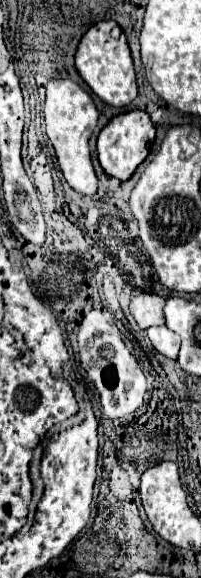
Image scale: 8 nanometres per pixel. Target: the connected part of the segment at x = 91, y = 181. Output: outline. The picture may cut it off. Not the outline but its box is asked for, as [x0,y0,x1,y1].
[44,79,98,195]

